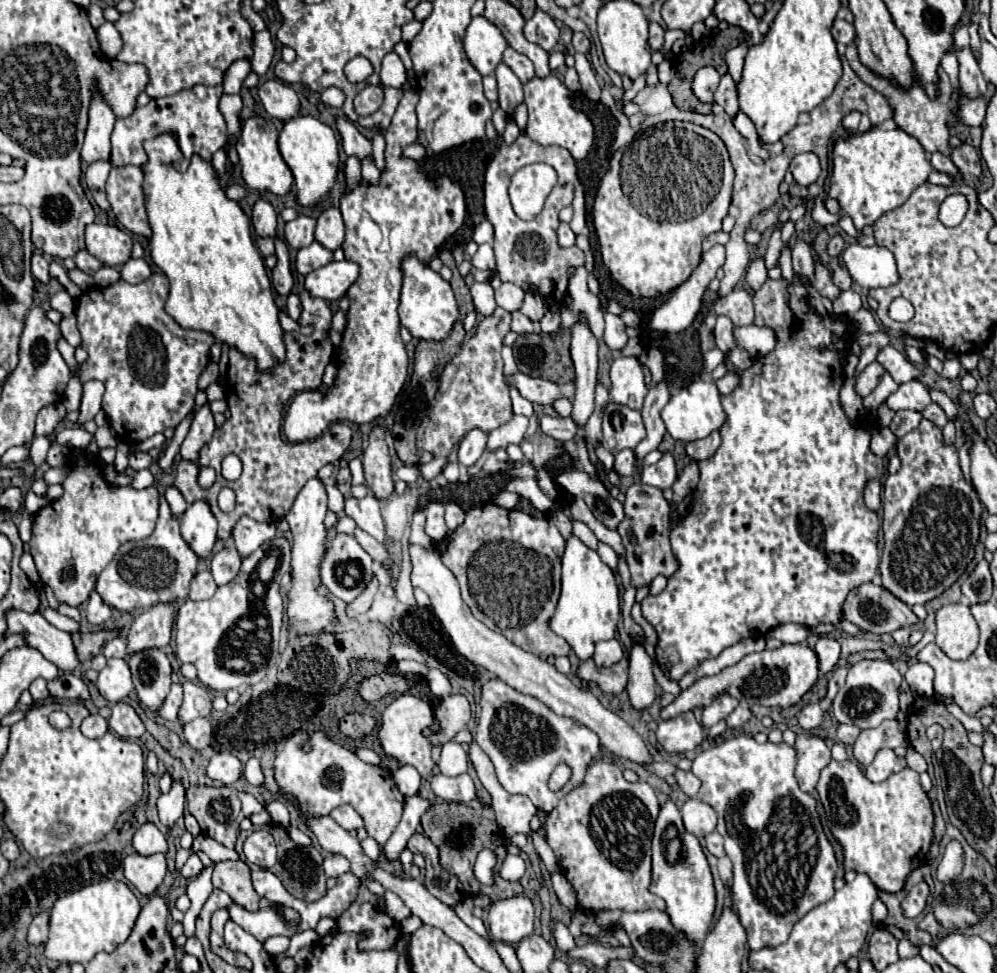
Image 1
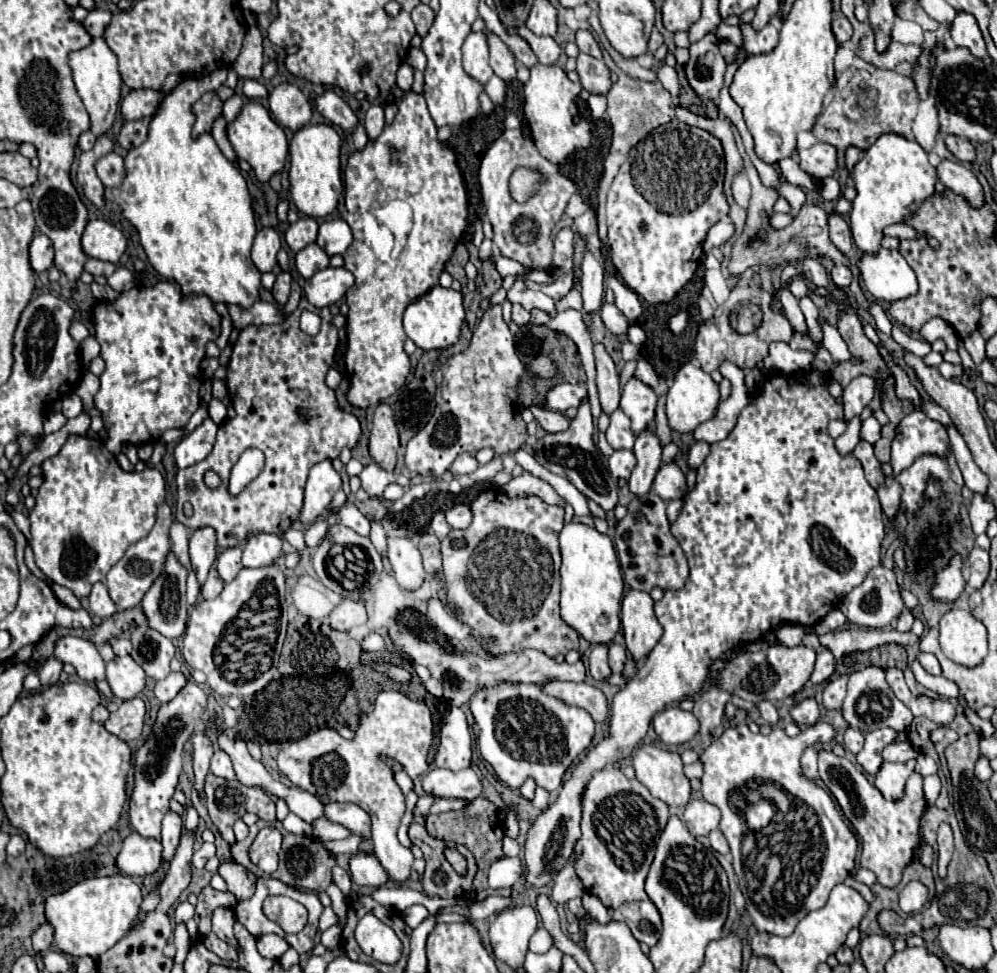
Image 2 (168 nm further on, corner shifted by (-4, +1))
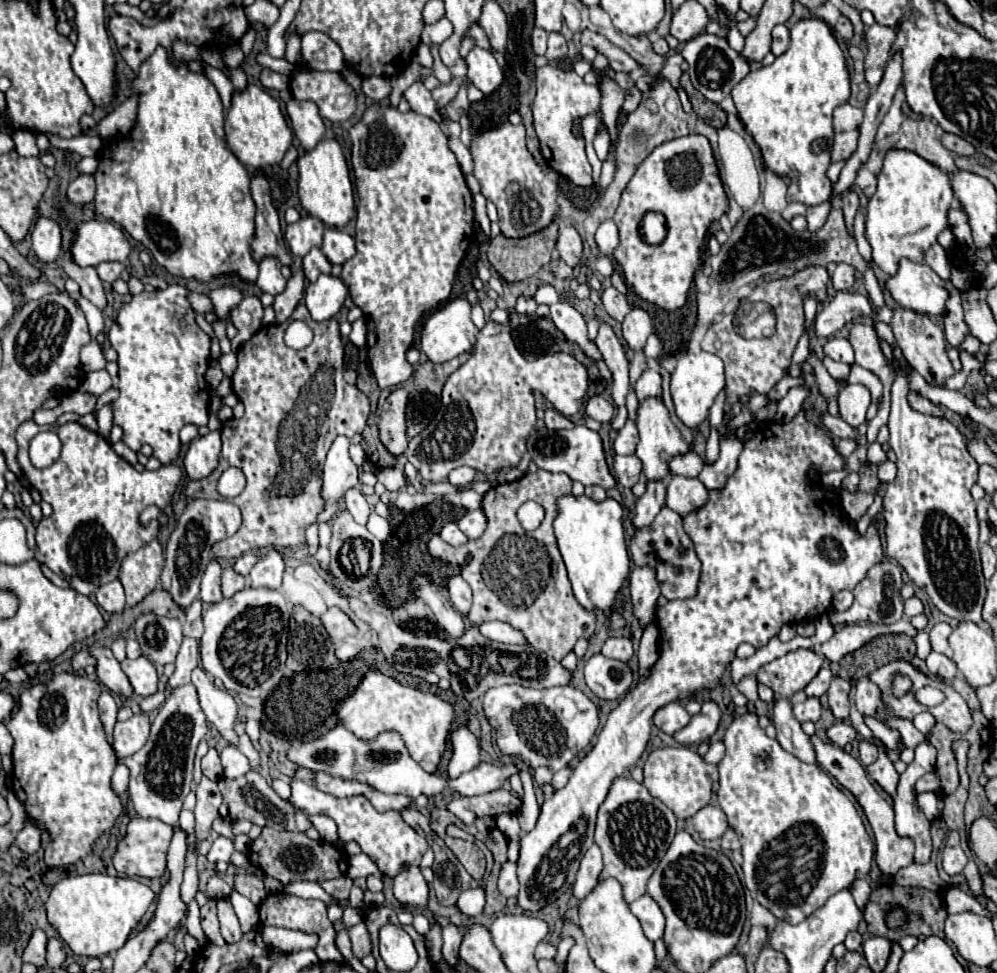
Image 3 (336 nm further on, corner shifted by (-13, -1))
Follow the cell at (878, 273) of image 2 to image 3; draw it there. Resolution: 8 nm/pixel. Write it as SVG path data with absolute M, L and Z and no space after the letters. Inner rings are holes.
M910 259L900 261L898 273L886 281L886 287L900 307L924 315L944 315L946 301L954 289L950 281L940 279L928 265Z

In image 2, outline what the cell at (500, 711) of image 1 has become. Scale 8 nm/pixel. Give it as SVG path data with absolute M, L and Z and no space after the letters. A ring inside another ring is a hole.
M537 685L483 687L471 699L471 711L479 725L477 745L483 759L493 767L497 779L511 789L519 789L527 777L533 777L549 793L559 791L565 771L593 743L595 735L595 721L587 711L541 693Z

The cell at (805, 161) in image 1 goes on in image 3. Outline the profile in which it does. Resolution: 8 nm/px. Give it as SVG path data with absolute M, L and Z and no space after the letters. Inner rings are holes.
M858 129L854 131L842 131L834 137L834 149L832 149L832 161L848 159L856 151L858 143Z

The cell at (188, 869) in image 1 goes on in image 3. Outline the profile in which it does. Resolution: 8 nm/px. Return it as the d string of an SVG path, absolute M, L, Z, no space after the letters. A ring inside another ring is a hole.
M218 837L218 839L214 839L212 849L208 851L208 861L212 861L212 863L216 863L216 861L228 861L232 857L232 853L234 853L232 839Z

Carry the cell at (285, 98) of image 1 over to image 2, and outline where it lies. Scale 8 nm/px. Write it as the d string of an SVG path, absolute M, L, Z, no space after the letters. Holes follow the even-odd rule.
M279 83L269 93L269 109L277 123L289 127L291 131L307 125L313 115L311 101L301 93L297 85L291 83Z

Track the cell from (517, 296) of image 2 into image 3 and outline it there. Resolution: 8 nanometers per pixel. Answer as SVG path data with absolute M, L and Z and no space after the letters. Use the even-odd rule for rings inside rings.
M556 303L550 305L550 315L554 325L564 333L564 337L572 343L576 343L586 357L590 357L592 361L602 361L602 353L598 351L596 343L592 339L588 339L588 329L586 329L586 321L584 317L568 303Z

